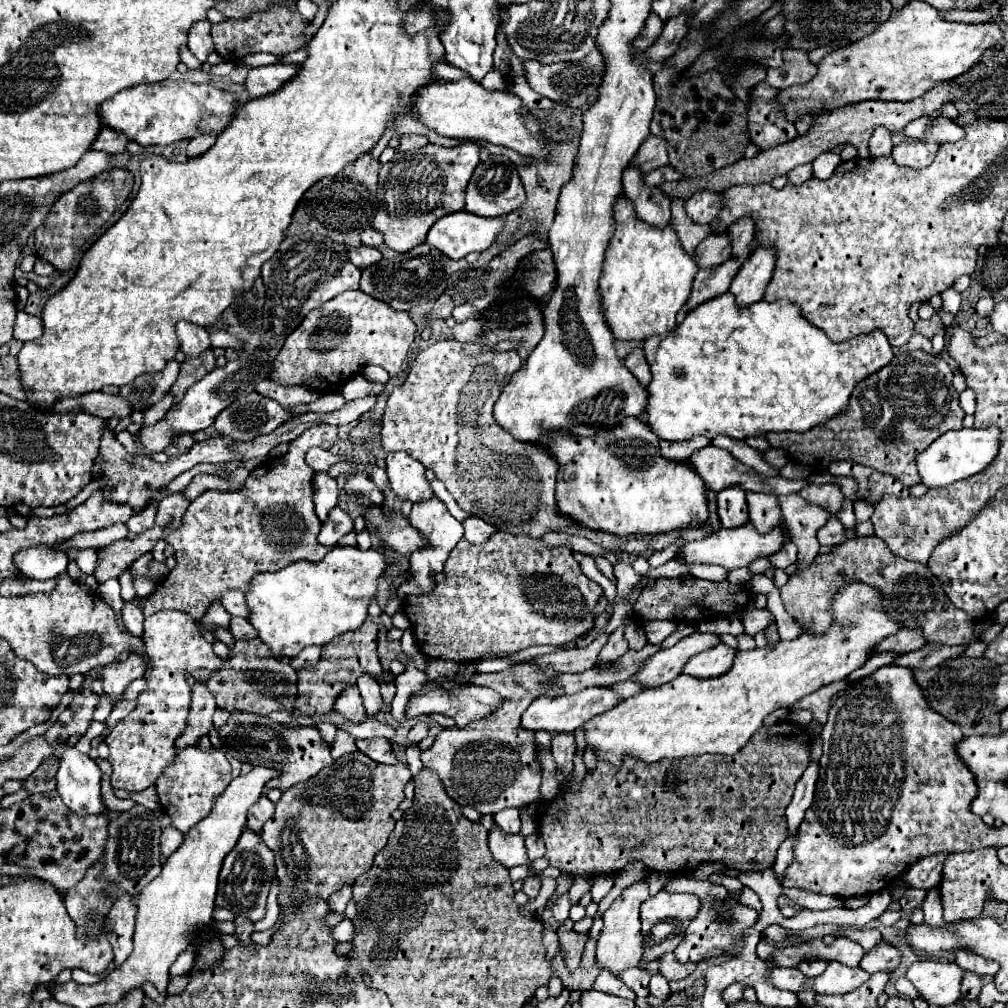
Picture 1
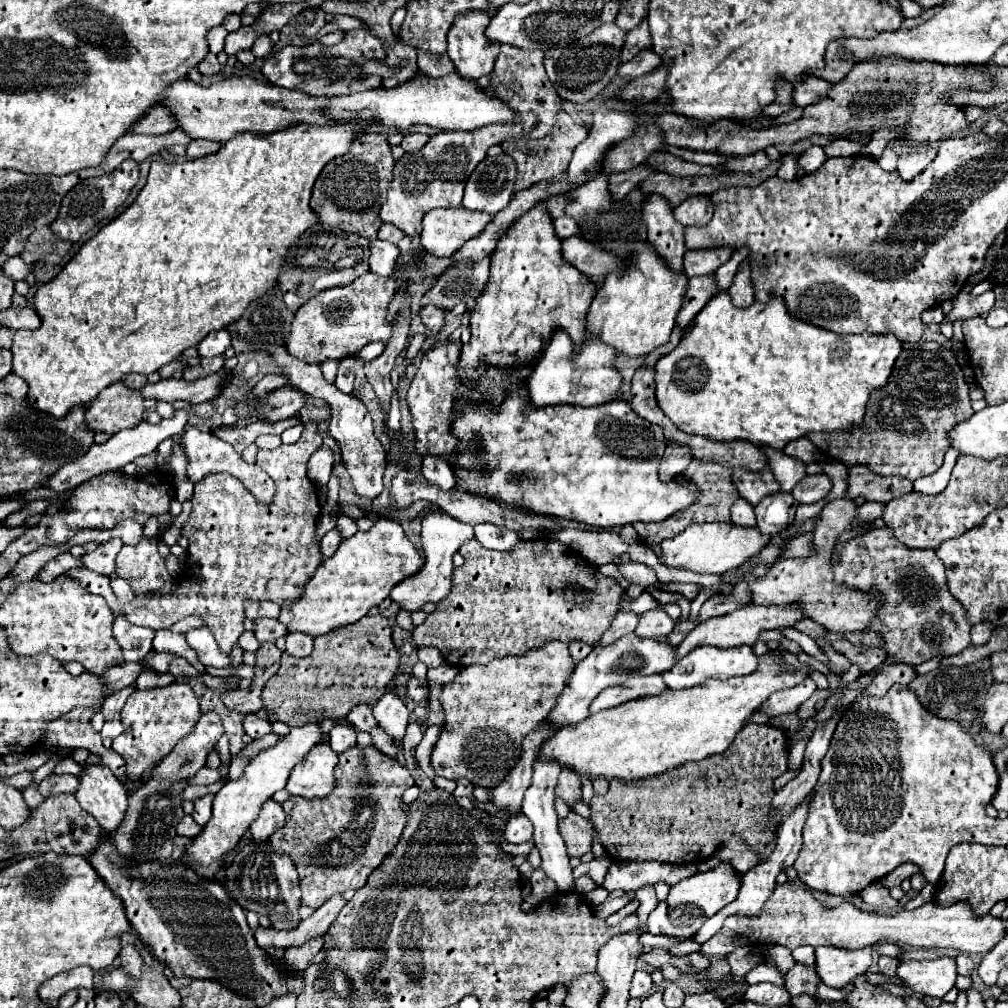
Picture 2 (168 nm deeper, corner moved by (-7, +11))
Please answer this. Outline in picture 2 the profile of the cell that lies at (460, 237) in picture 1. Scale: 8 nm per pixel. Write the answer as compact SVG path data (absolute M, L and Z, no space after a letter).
M465 208L431 210L423 218L421 246L437 258L447 258L467 240L481 234L489 222L491 216L485 212L471 212Z

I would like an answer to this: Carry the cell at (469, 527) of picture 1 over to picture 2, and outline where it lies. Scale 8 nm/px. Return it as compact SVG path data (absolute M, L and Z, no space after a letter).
M479 524L479 526L475 526L475 540L483 548L509 552L511 548L517 548L521 536L517 532L507 530L507 528L499 528L493 524Z

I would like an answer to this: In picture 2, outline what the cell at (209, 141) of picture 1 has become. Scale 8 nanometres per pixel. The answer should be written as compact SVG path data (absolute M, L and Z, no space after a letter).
M193 140L189 146L187 146L187 156L189 158L203 158L203 156L209 156L213 152L217 152L221 148L219 142L207 142L207 140Z

